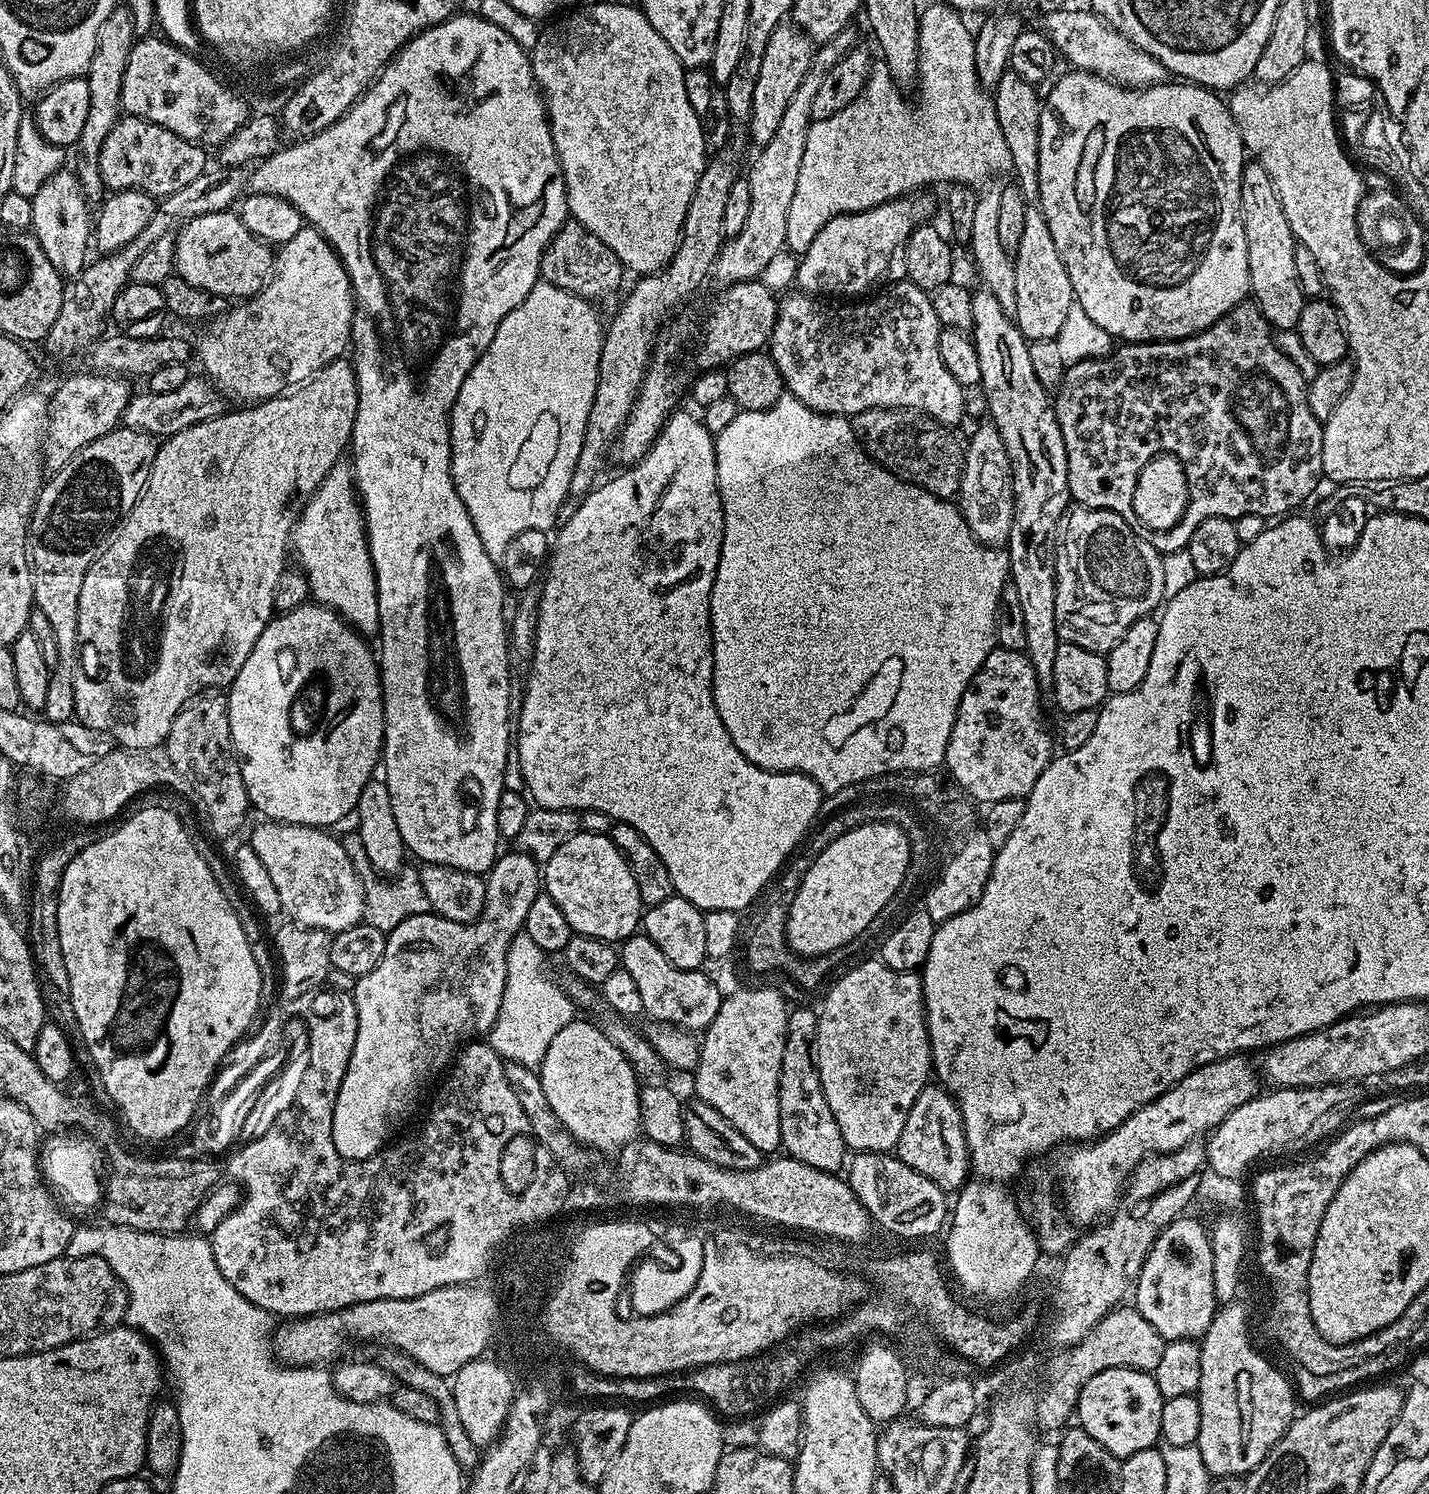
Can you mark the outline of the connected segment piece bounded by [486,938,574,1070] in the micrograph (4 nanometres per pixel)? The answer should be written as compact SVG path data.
M526 938L512 941L508 951L508 977L506 990L502 994L502 1006L498 1010L498 1018L486 1040L500 1059L510 1063L521 1063L532 1069L539 1069L546 1058L546 1050L550 1050L550 1042L554 1042L554 1034L562 1030L574 1018L572 999L565 995L563 987L548 977L544 969L546 953L534 942Z

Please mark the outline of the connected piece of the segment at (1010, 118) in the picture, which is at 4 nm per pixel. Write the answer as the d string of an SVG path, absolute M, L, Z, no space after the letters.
M1005 70L1000 81L996 83L991 93L992 105L998 114L998 126L1002 126L1002 138L1006 138L1006 150L1012 155L1012 171L1014 183L1020 188L1028 207L1025 210L1025 226L1018 250L1014 255L1014 306L1016 311L1014 319L1018 330L1025 340L1054 340L1058 330L1066 319L1066 314L1074 306L1070 274L1066 274L1066 266L1062 266L1062 258L1058 258L1058 246L1054 246L1054 238L1050 235L1050 226L1046 226L1046 218L1040 213L1039 207L1032 206L1040 199L1038 194L1038 126L1040 125L1040 110L1042 96L1037 85L1026 82L1018 73Z

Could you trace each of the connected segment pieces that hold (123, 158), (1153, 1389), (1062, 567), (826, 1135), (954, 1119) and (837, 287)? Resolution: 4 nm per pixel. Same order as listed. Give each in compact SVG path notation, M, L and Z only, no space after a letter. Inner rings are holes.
M121 115L120 121L106 134L102 150L98 154L98 168L105 189L112 192L138 190L153 198L163 198L182 190L194 178L205 175L208 156L203 147L184 140L178 134L137 116Z
M1111 1368L1102 1370L1102 1374L1094 1374L1094 1378L1082 1386L1074 1416L1079 1427L1084 1428L1094 1442L1106 1446L1110 1454L1123 1458L1138 1454L1138 1450L1157 1447L1161 1439L1164 1402L1153 1373L1133 1368Z
M1069 507L1060 521L1056 546L1054 618L1061 641L1107 654L1138 618L1155 613L1161 607L1165 599L1162 566L1161 553L1156 552L1150 542L1142 542L1118 514L1101 508Z
M793 1007L788 1014L786 1050L782 1050L782 1074L778 1086L780 1142L783 1151L792 1159L806 1162L806 1166L814 1166L814 1170L839 1173L846 1164L846 1149L842 1130L838 1130L838 1122L834 1122L830 1102L826 1102L816 1069L814 1041L817 1015L815 1007Z
M939 1083L925 1084L918 1098L914 1098L914 1106L910 1114L906 1114L906 1126L902 1126L902 1138L898 1138L894 1152L906 1166L930 1178L930 1182L946 1194L959 1193L964 1187L970 1176L970 1161L962 1114L956 1099Z
M916 198L888 200L865 212L830 218L799 257L795 287L820 298L831 297L828 296L831 292L840 298L843 292L864 292L867 288L903 281L906 277L904 247L916 225L925 219L923 206L912 199Z

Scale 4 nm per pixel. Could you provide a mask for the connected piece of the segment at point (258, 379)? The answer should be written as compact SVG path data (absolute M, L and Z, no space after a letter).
M306 226L290 238L290 242L279 245L274 256L274 275L257 296L215 317L207 325L208 333L198 344L198 360L204 367L203 375L216 386L216 391L230 400L259 402L287 393L312 379L332 360L339 360L349 351L352 342L352 319L356 313L356 302L352 294L352 283L338 258L322 233Z

